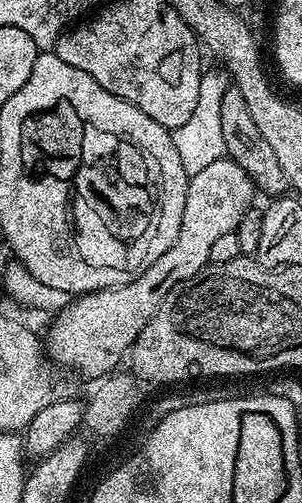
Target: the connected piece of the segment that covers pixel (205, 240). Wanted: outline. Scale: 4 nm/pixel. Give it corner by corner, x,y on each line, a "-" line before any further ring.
228,156
215,160
215,164
207,164
203,172
195,172
189,180
187,200
183,204
183,222
179,228
179,236
175,236
175,244
171,244
171,248
167,248
167,252
163,252
163,256
159,256
159,260
155,260
155,264
151,264
151,268
147,268
143,276
110,290
76,295
64,308
54,313
49,331
43,334
43,345
50,363
58,367
70,366
75,373
82,374
83,377
89,378
88,380
104,378
114,373
120,367
117,365
128,355
129,348
139,336
139,332
143,332
147,320
151,320
159,304
163,304
167,292
171,292
175,284
195,276
195,272
210,265
209,257
215,239
236,231
239,220
243,220
245,213
254,205
253,194
255,195
255,187
251,176
243,172
243,168
239,168
239,164
235,164

